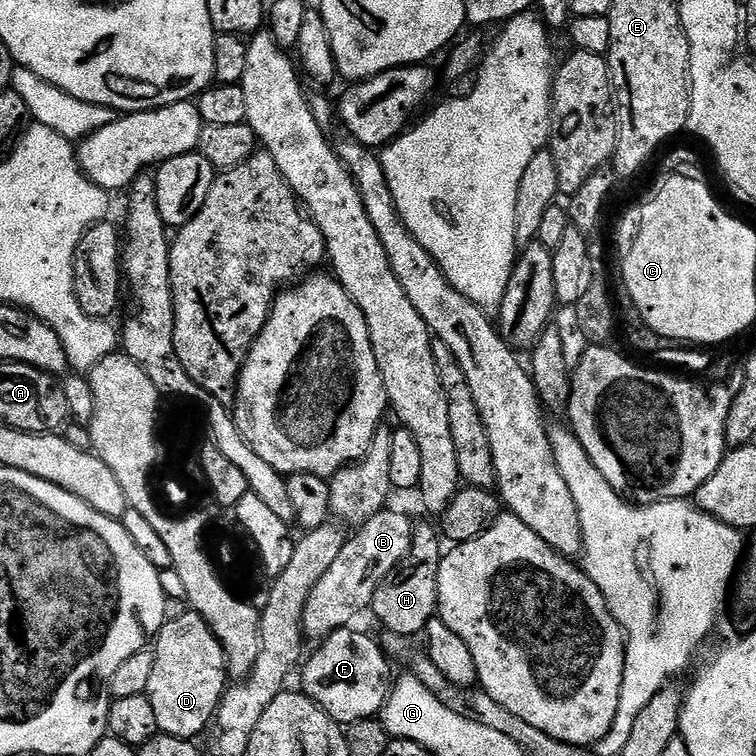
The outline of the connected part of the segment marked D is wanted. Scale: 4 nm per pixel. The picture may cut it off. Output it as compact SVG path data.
M185 610L181 616L176 616L173 620L171 617L154 637L154 671L146 694L150 698L150 707L154 710L154 715L158 717L161 732L174 734L174 738L196 740L199 732L213 723L229 680L224 648L210 630L208 623L196 612Z

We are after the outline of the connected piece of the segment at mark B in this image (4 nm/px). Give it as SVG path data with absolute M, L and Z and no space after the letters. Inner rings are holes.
M385 510L374 514L365 524L359 525L356 532L347 537L342 546L342 554L318 578L318 586L310 594L304 611L302 631L309 641L319 642L339 628L349 627L359 612L367 613L372 599L383 580L406 558L412 545L414 520L404 512Z

